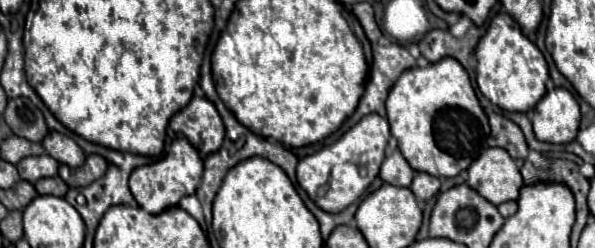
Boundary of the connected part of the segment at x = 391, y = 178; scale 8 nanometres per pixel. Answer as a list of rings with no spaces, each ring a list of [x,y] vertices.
[[[398,150],[394,154],[390,154],[390,156],[386,156],[384,162],[382,162],[382,168],[380,168],[380,178],[386,184],[392,184],[392,186],[408,188],[414,174],[416,172],[410,168],[410,164],[404,160],[404,156]]]

